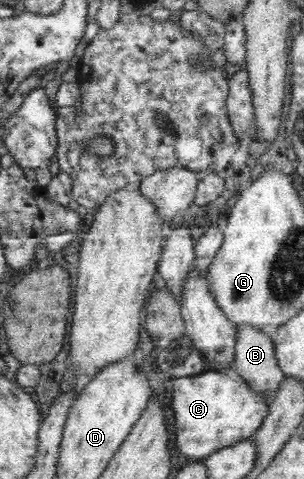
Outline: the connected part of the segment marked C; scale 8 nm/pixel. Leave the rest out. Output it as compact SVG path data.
M231 367L172 378L171 383L174 445L184 455L186 462L207 458L219 449L252 438L270 415L268 398L252 389L246 378Z

